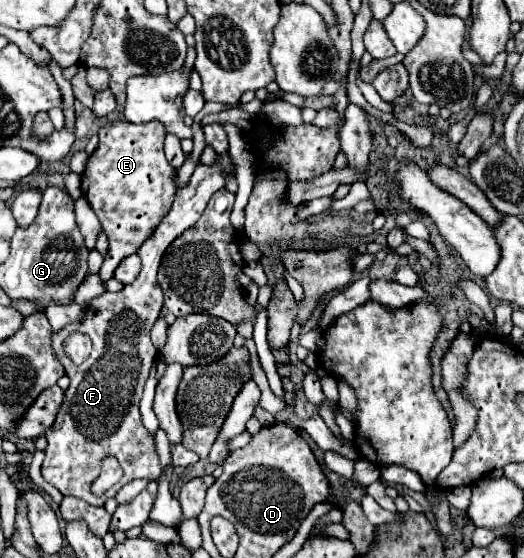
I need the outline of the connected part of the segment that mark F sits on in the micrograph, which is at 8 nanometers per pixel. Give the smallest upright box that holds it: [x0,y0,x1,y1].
[42,156,234,506]

